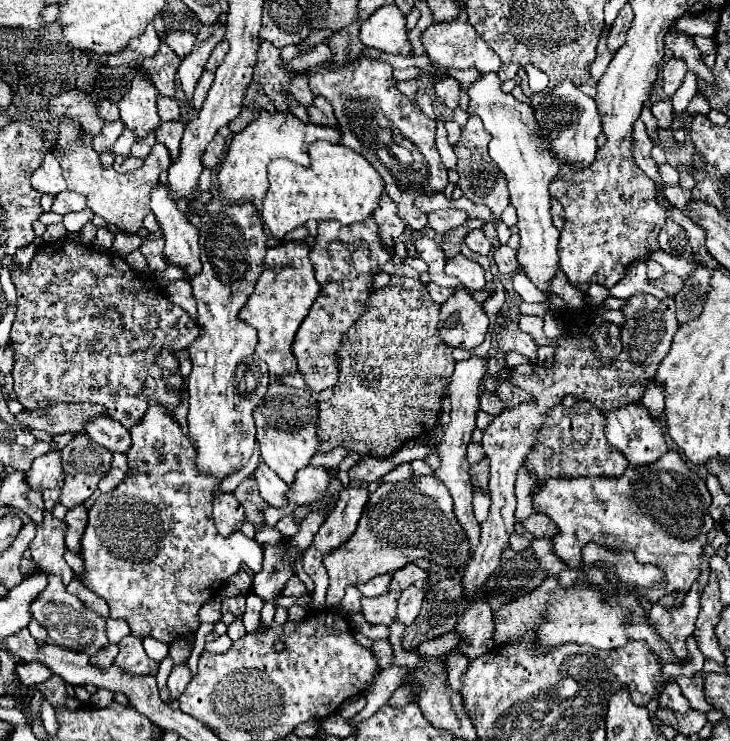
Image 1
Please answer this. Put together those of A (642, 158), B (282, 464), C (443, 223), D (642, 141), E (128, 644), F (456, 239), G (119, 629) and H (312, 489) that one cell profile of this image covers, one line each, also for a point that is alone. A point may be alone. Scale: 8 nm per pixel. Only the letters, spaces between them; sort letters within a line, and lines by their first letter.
A D
B
C
E
F
G
H

